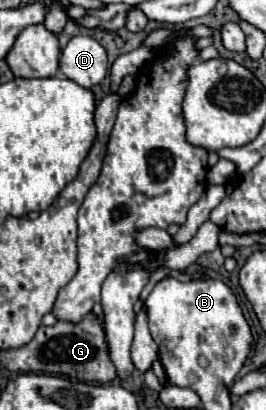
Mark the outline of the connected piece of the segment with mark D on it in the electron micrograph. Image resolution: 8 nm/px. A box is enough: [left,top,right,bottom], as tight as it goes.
[60,36,108,88]

